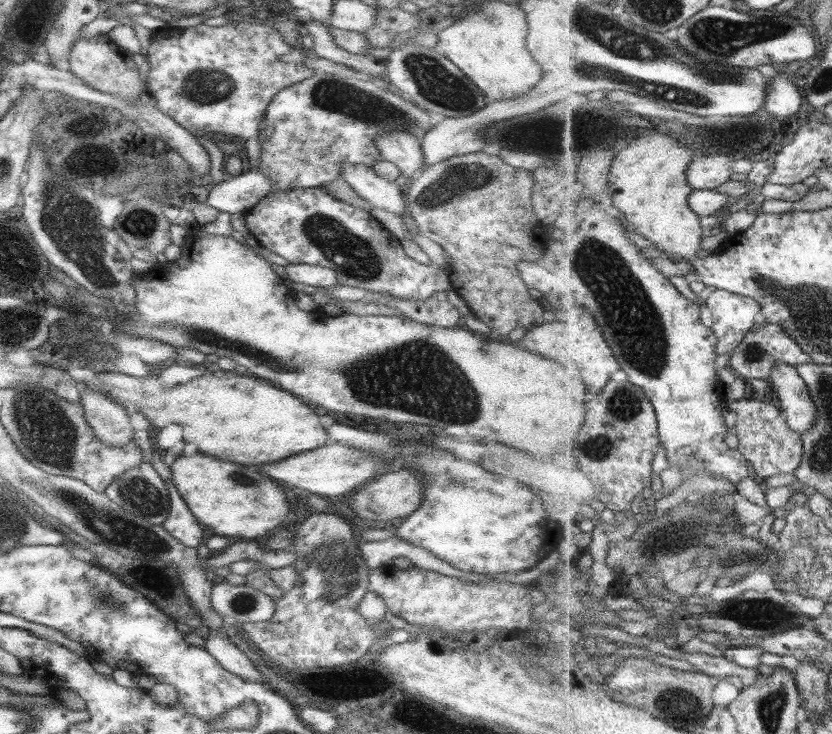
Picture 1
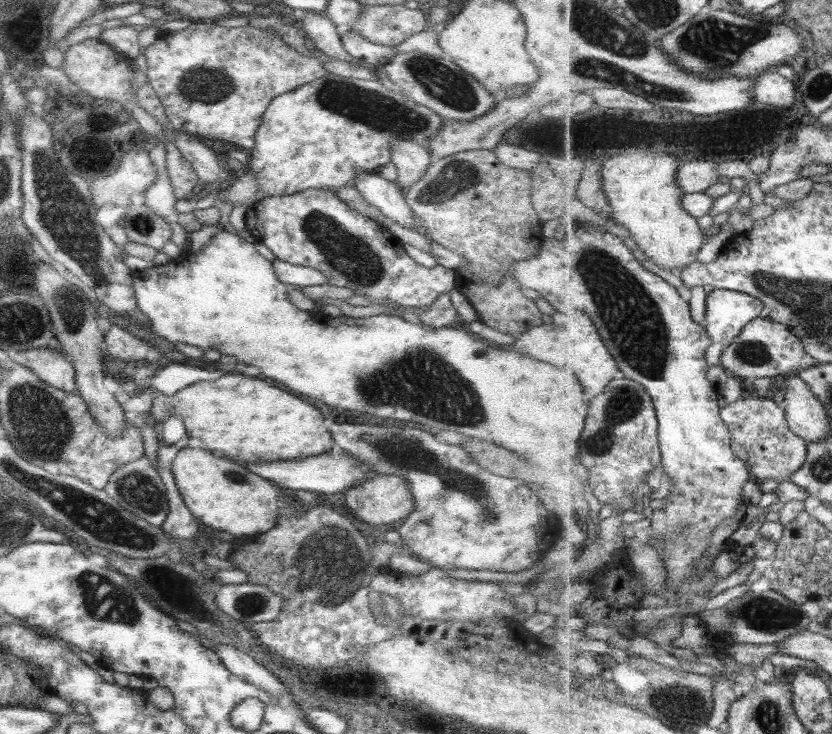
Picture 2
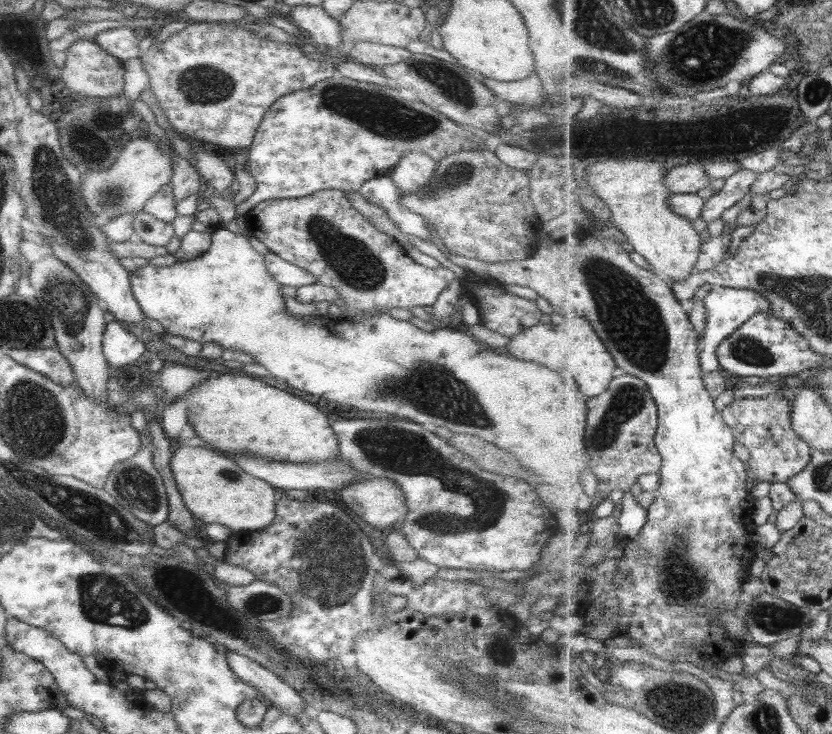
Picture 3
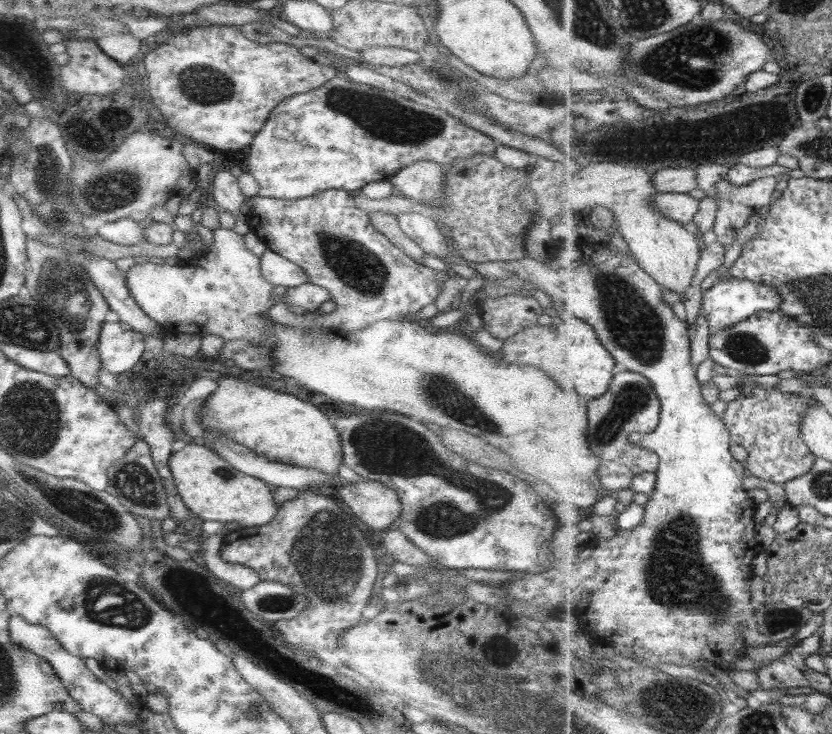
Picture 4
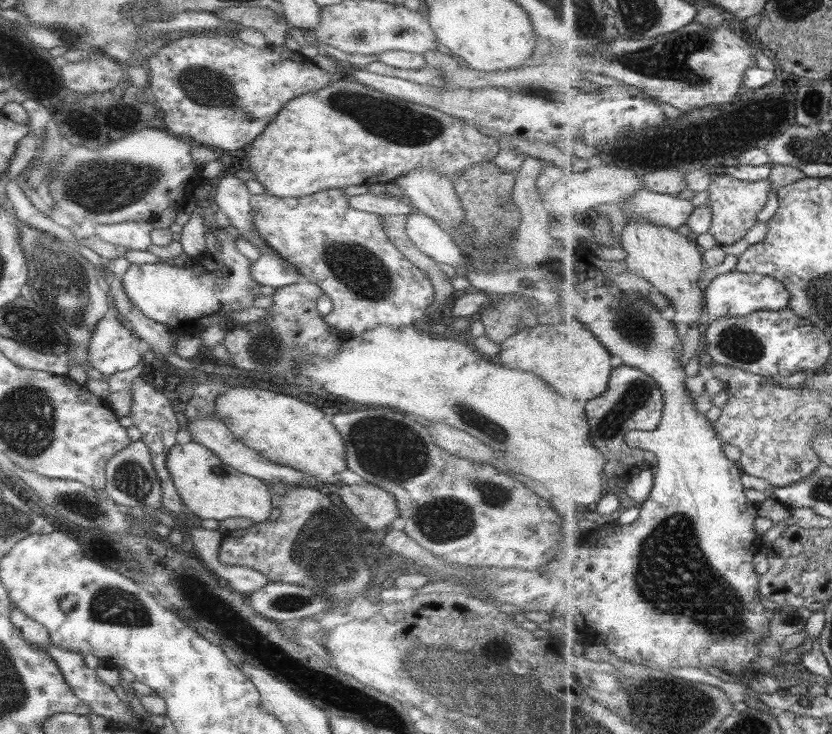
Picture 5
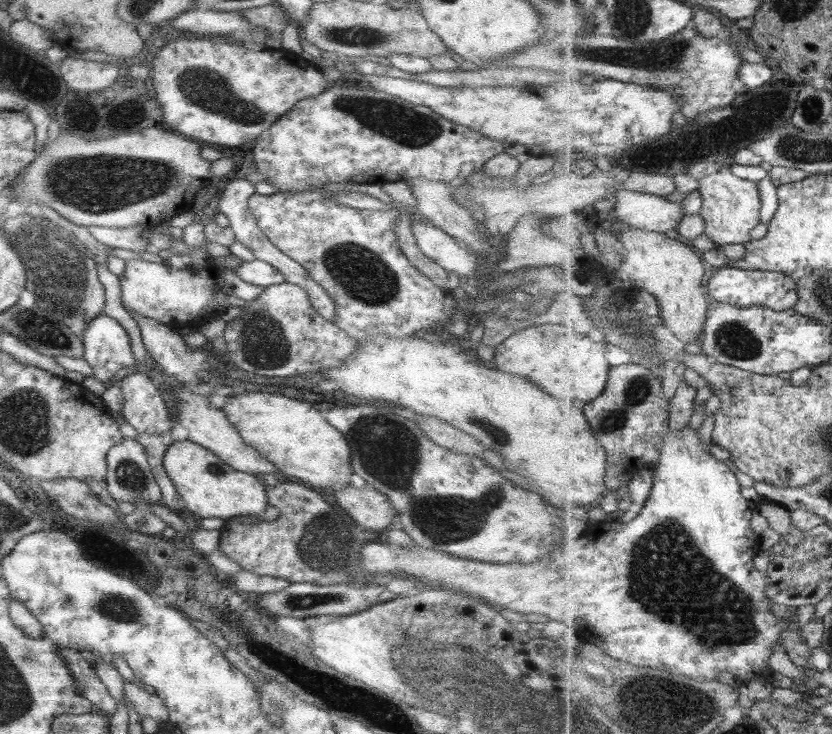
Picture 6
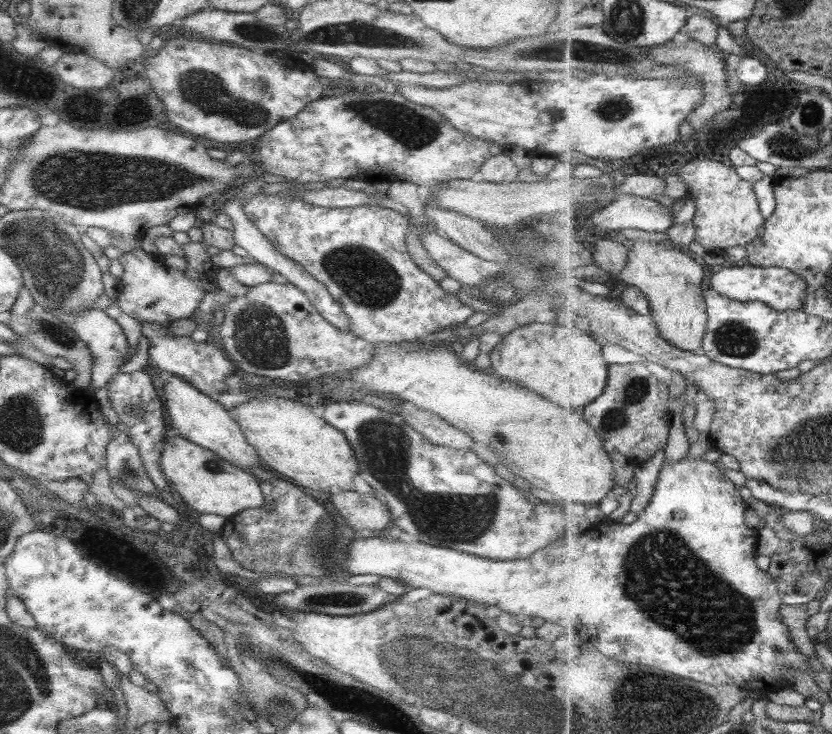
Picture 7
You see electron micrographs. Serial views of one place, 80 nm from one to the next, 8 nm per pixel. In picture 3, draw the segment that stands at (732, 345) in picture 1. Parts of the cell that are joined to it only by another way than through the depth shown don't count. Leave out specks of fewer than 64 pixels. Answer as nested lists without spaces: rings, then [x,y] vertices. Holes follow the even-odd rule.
[[[712,287],[708,294],[702,295],[702,302],[706,309],[706,326],[701,342],[700,358],[702,371],[707,374],[707,372],[715,372],[715,370],[722,371],[717,355],[721,342],[740,329],[752,316],[771,311],[772,302],[755,290],[737,290],[737,288],[725,287]]]

